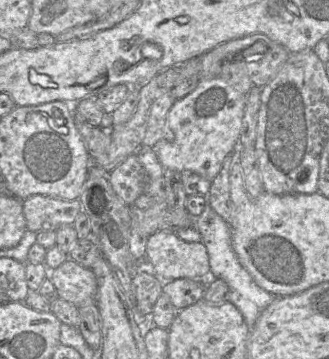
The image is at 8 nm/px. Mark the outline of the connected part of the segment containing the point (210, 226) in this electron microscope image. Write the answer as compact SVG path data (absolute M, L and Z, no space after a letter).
M206 203L203 212L195 219L195 227L201 235L201 241L205 245L209 257L210 276L224 280L228 285L226 301L231 302L242 314L247 326L251 329L259 315L276 296L259 287L240 264L232 247L231 230L221 216Z

